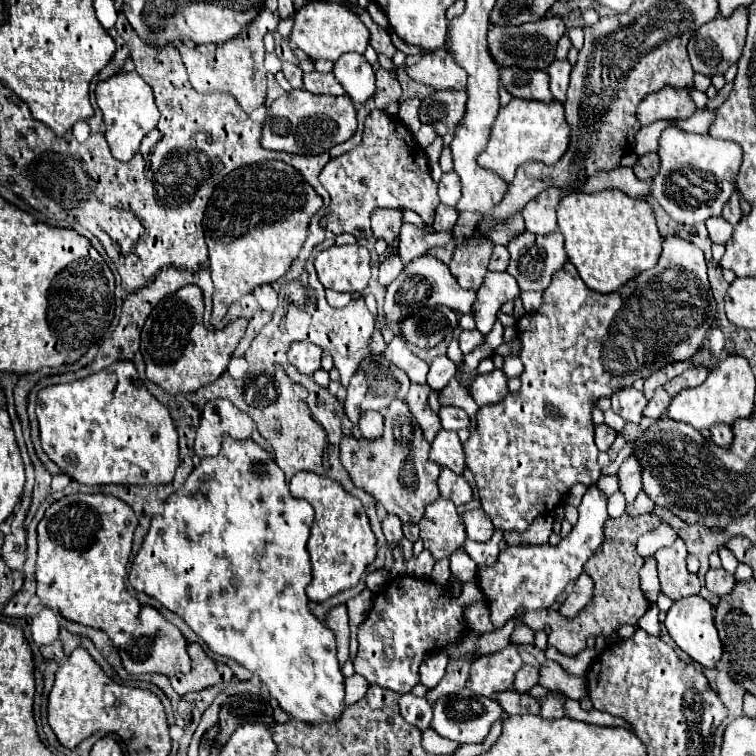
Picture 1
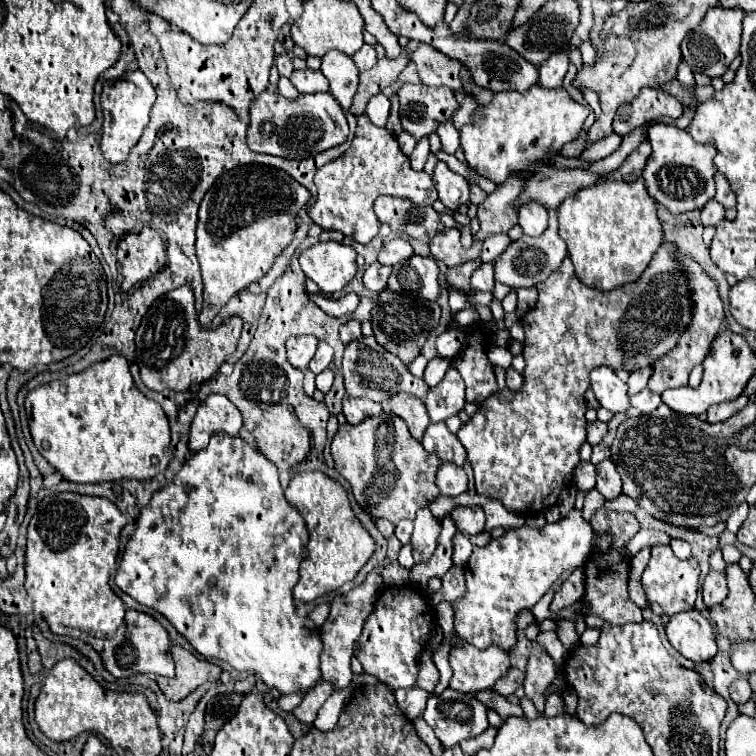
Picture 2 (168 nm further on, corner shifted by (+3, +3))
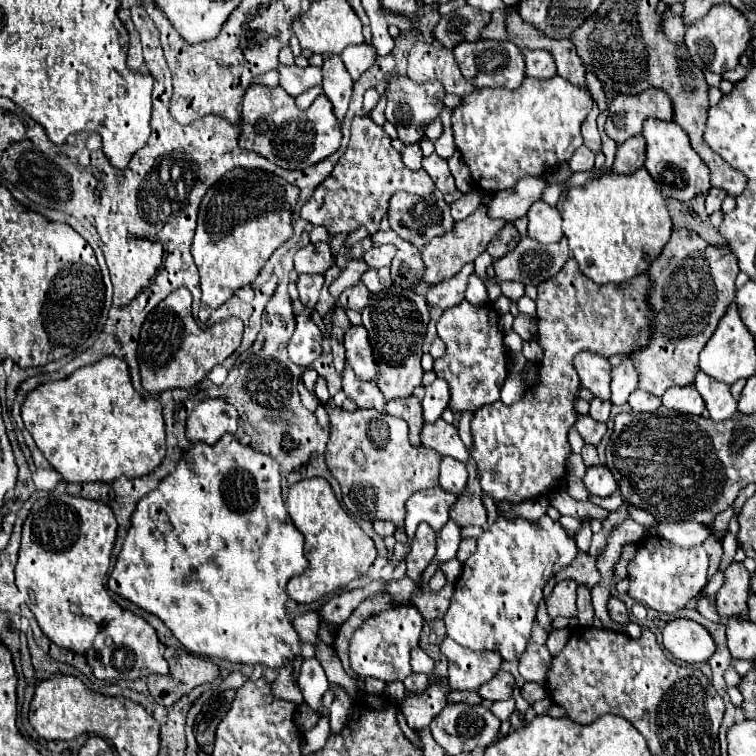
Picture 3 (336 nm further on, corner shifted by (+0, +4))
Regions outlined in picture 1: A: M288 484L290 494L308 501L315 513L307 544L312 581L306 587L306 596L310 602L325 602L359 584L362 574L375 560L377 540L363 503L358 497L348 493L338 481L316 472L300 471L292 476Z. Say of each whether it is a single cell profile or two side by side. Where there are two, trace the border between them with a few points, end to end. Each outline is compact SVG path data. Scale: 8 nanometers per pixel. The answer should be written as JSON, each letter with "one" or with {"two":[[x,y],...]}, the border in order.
{"A":"one"}

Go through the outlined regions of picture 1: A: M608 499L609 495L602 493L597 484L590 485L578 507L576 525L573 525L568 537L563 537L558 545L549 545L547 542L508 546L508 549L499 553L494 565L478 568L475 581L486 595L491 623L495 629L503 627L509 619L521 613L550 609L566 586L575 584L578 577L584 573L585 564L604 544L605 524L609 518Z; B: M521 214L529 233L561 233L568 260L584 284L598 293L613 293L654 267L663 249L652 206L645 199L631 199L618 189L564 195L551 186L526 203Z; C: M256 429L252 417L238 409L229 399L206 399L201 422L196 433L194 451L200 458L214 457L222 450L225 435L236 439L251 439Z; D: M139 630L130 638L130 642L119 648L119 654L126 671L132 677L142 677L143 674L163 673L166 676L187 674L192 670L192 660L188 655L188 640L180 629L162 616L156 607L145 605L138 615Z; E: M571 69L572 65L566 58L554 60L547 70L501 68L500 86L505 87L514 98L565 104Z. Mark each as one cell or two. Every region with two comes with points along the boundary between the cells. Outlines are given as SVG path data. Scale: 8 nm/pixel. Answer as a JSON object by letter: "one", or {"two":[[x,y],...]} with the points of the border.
{"A":"one","B":{"two":[[564,195],[554,208],[558,230]]},"C":"one","D":"one","E":{"two":[[547,70],[549,90],[555,100]]}}

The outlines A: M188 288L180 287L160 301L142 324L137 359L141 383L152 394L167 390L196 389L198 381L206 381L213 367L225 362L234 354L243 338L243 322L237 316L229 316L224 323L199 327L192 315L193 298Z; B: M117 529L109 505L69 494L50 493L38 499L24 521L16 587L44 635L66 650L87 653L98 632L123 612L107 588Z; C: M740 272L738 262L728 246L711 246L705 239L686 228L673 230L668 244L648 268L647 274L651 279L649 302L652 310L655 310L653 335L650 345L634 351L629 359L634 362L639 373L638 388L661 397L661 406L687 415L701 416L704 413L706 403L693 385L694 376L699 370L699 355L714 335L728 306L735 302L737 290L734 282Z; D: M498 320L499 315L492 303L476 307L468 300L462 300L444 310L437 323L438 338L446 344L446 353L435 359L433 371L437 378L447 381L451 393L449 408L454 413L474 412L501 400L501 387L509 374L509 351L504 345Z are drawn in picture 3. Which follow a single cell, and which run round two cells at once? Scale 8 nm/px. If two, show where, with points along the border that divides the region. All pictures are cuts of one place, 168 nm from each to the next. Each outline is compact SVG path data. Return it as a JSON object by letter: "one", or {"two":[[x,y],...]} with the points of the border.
{"A":"one","B":"one","C":{"two":[[692,384],[684,386],[672,385],[660,396]]},"D":"one"}

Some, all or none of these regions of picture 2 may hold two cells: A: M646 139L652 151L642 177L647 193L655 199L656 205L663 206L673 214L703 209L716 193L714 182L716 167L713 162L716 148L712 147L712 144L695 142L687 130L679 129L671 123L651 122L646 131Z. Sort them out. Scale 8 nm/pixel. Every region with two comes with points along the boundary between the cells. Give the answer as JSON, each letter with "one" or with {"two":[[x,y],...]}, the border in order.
{"A":"one"}

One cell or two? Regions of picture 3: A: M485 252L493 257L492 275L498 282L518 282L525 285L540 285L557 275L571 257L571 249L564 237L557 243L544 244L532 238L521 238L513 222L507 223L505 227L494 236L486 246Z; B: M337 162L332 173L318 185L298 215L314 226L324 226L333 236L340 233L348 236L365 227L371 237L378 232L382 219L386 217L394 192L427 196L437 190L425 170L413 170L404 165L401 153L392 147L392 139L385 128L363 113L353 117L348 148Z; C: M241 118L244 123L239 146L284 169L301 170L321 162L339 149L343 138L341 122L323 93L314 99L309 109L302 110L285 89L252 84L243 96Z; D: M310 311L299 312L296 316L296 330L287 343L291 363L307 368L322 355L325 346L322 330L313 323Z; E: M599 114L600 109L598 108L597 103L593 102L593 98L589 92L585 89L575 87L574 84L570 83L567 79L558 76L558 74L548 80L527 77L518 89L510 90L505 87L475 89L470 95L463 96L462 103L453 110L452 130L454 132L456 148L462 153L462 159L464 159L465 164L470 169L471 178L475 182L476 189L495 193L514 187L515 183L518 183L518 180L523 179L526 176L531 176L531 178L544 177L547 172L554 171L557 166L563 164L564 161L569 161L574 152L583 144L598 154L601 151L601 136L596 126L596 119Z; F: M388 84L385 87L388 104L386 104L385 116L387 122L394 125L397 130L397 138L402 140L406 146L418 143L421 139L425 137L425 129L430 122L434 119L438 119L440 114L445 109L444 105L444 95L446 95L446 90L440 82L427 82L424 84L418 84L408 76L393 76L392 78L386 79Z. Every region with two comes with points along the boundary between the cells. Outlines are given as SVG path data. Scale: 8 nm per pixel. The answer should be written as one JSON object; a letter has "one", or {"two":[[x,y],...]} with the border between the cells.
{"A":{"two":[[521,238],[506,254],[493,260]]},"B":"one","C":"one","D":"one","E":{"two":[[593,102],[591,109],[580,125],[583,143]]},"F":"one"}

